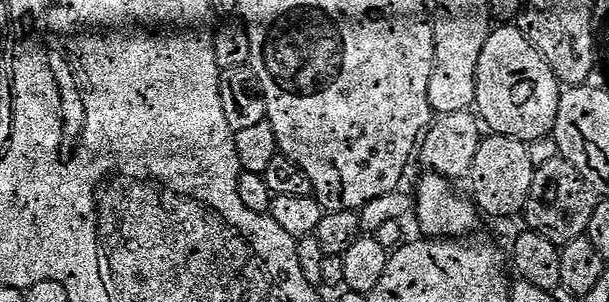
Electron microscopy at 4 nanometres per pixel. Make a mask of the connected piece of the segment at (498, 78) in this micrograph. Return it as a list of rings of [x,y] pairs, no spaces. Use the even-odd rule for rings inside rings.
[[[506,23],[503,29],[495,28],[480,51],[476,78],[477,116],[499,137],[515,137],[517,141],[533,143],[537,137],[551,132],[558,114],[560,82],[550,64],[538,54],[522,30]]]

